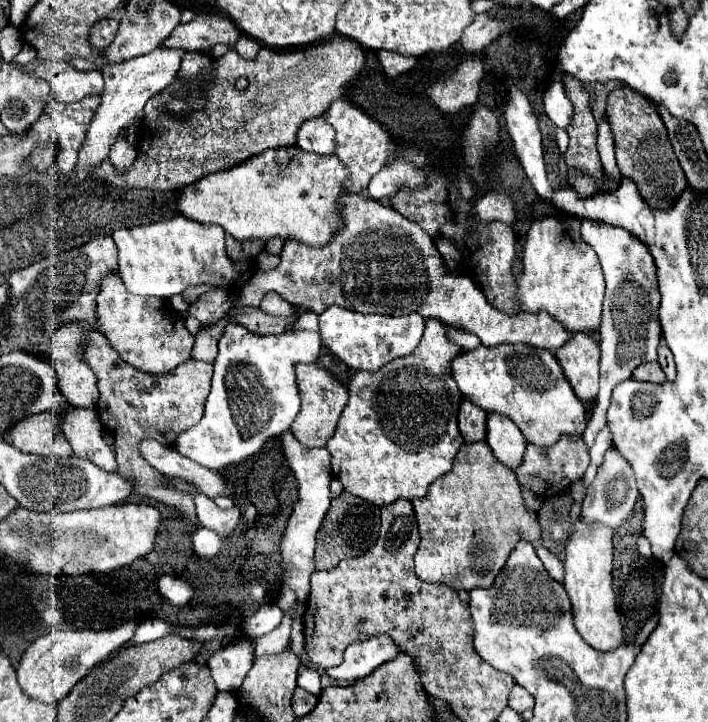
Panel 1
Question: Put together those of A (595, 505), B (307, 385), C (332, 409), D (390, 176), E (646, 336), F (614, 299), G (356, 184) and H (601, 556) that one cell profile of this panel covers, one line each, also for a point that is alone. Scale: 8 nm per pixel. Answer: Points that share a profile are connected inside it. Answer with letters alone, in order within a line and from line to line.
A
B C
D
E F
G
H

